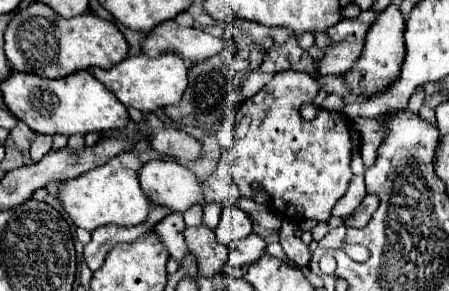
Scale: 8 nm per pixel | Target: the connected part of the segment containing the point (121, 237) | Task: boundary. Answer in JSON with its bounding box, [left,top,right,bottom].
[83,203,169,271]

